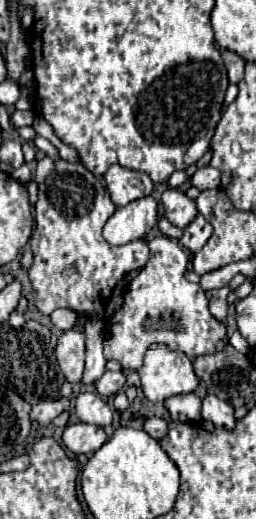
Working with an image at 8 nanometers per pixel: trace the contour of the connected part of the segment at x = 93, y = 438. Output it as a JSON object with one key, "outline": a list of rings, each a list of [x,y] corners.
{"outline":[[[68,424],[62,434],[62,442],[74,454],[94,454],[108,440],[106,432],[94,424]]]}

